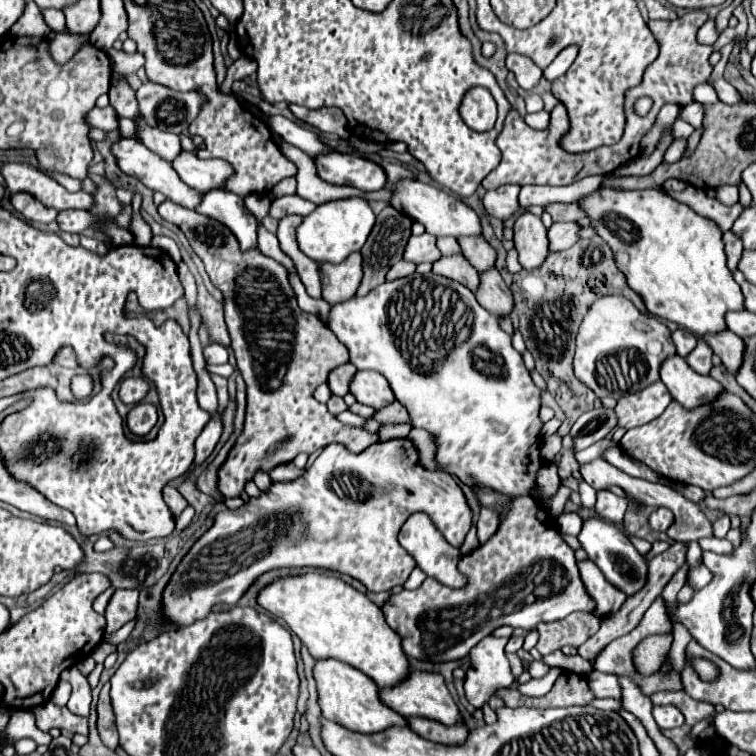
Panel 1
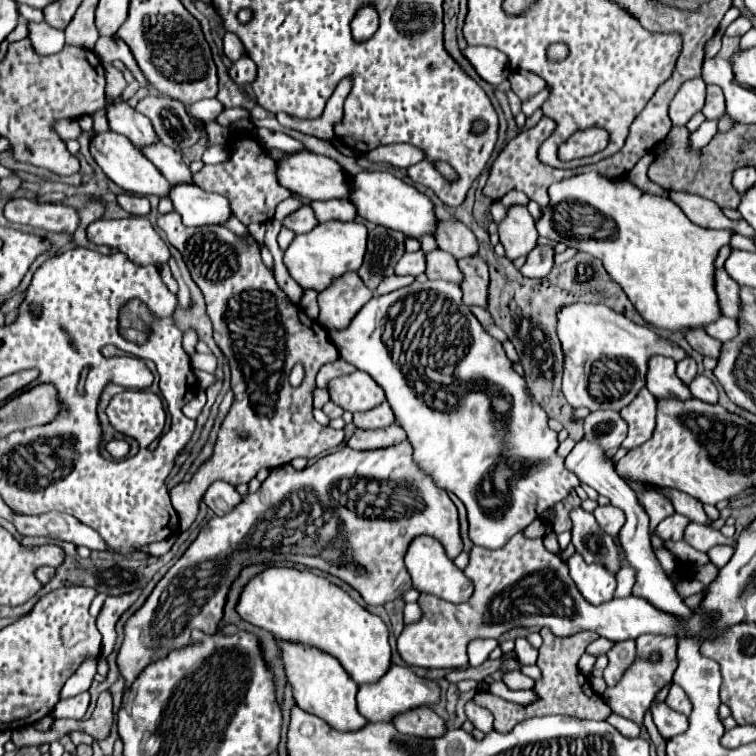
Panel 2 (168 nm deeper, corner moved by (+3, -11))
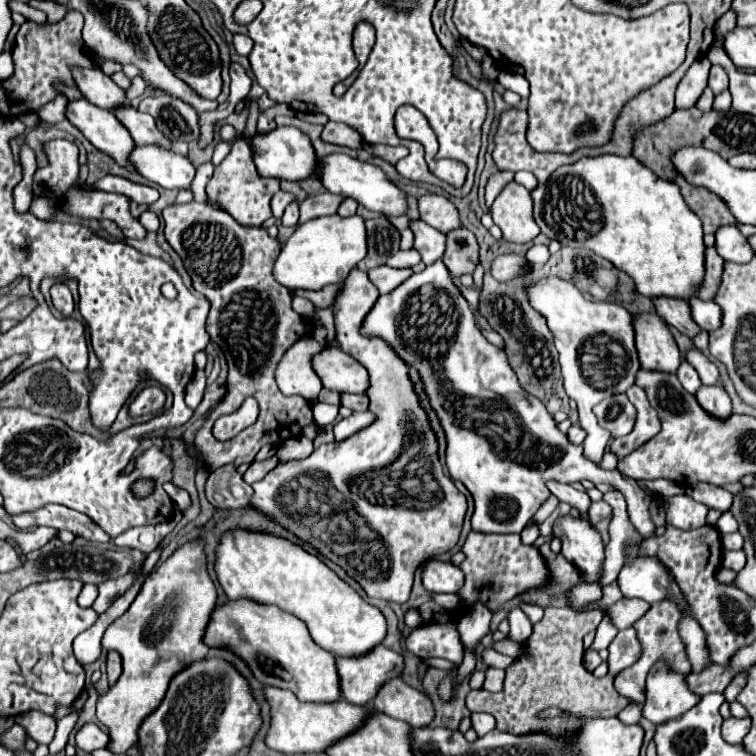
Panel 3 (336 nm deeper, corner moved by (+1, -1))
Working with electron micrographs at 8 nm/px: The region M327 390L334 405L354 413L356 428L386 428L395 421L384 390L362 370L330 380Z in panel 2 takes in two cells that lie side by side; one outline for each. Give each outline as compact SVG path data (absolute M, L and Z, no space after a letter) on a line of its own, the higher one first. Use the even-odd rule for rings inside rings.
M358 369L352 374L330 380L327 390L334 405L352 413L366 412L386 401L382 387Z
M387 401L382 402L382 404L371 410L355 412L353 415L353 423L356 428L364 430L386 428L386 426L390 426L395 421L394 411L390 408Z

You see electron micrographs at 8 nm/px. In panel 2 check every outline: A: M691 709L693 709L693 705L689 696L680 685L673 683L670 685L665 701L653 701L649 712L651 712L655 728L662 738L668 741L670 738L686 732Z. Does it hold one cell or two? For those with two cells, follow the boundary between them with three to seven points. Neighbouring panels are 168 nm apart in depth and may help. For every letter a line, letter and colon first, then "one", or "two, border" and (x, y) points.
A: two, border (664, 703), (667, 703), (687, 717)

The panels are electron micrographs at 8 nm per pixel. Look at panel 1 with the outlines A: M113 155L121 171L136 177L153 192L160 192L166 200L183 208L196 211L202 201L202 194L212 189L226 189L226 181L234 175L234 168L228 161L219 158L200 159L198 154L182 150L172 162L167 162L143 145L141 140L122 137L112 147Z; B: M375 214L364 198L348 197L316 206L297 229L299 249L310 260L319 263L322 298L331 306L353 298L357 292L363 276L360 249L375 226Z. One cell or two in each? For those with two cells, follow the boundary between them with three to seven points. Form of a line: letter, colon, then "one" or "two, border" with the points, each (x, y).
A: two, border (172, 162), (172, 167), (178, 176), (201, 194)
B: two, border (359, 252), (350, 252), (339, 263), (319, 263)

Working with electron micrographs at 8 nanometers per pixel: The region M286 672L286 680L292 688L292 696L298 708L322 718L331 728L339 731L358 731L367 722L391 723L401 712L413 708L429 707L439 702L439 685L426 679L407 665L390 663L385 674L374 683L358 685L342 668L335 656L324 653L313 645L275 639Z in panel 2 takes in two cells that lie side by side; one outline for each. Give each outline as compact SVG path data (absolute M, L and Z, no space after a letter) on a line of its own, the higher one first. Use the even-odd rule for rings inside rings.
M275 639L286 672L286 680L292 688L292 696L298 708L322 718L331 728L339 731L358 731L367 724L356 707L358 684L346 673L335 656L324 653L313 645Z
M390 663L388 670L386 670L385 674L380 677L379 680L374 683L359 685L356 695L356 707L358 712L364 716L367 722L386 721L386 723L391 723L397 715L401 715L401 712L413 711L413 708L429 707L430 705L437 704L440 699L440 689L437 682L426 679L420 673L416 676L414 672L416 672L416 670L407 665L400 666L397 663Z

